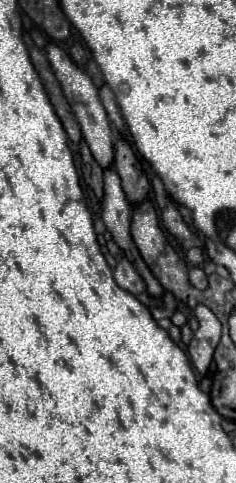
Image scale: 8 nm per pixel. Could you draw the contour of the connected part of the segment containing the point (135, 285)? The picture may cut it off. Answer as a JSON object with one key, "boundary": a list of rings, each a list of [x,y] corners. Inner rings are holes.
{"boundary":[[[123,258],[123,260],[117,262],[113,274],[115,274],[115,282],[123,290],[127,290],[127,292],[131,292],[135,296],[141,294],[141,292],[145,292],[145,280],[141,278],[141,274],[133,268],[133,264],[127,258]]]}

